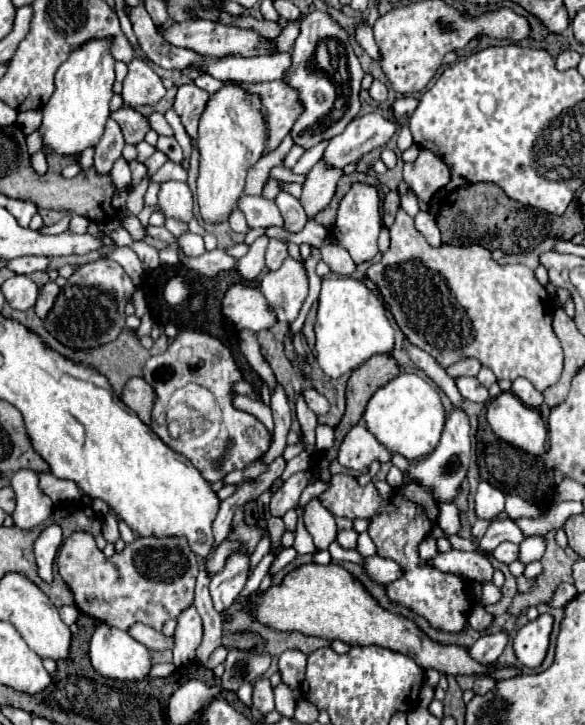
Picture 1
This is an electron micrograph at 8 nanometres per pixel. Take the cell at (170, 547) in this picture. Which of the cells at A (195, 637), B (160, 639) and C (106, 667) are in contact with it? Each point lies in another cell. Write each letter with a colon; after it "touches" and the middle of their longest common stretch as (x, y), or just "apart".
A: touches (183, 611)
B: touches (145, 625)
C: touches (113, 626)

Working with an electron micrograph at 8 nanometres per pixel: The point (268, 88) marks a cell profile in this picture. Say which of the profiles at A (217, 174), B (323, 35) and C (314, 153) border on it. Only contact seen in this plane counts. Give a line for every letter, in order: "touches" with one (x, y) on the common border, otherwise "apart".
A: touches (261, 108)
B: touches (299, 97)
C: apart

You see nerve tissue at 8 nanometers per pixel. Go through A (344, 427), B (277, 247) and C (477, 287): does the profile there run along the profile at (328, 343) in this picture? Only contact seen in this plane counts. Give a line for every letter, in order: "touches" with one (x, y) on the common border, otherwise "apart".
A: touches (370, 357)
B: apart
C: touches (391, 319)

